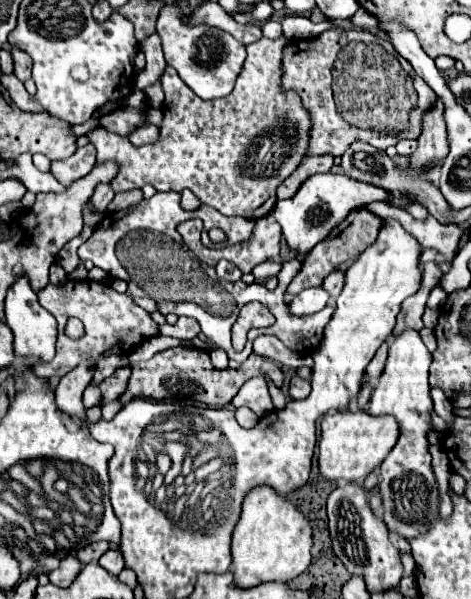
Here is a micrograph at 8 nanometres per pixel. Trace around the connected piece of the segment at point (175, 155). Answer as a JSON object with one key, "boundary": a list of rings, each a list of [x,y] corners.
{"boundary":[[[263,37],[247,45],[247,59],[235,81],[233,91],[227,97],[215,101],[199,99],[179,79],[177,71],[173,67],[167,67],[161,77],[161,85],[165,91],[165,103],[163,103],[165,119],[161,125],[159,143],[135,147],[131,145],[129,139],[119,139],[119,135],[111,135],[101,127],[89,131],[87,139],[97,147],[97,165],[113,161],[119,167],[115,179],[111,181],[111,189],[119,193],[129,189],[141,189],[147,183],[153,185],[157,191],[191,189],[201,203],[215,207],[223,215],[243,215],[253,219],[269,215],[269,211],[277,201],[275,189],[283,179],[287,179],[287,175],[291,175],[291,171],[295,171],[295,165],[303,161],[303,151],[307,149],[307,135],[309,135],[309,119],[301,107],[299,97],[293,93],[285,93],[279,87],[279,59],[287,43],[289,41],[285,37],[275,41]]]}

